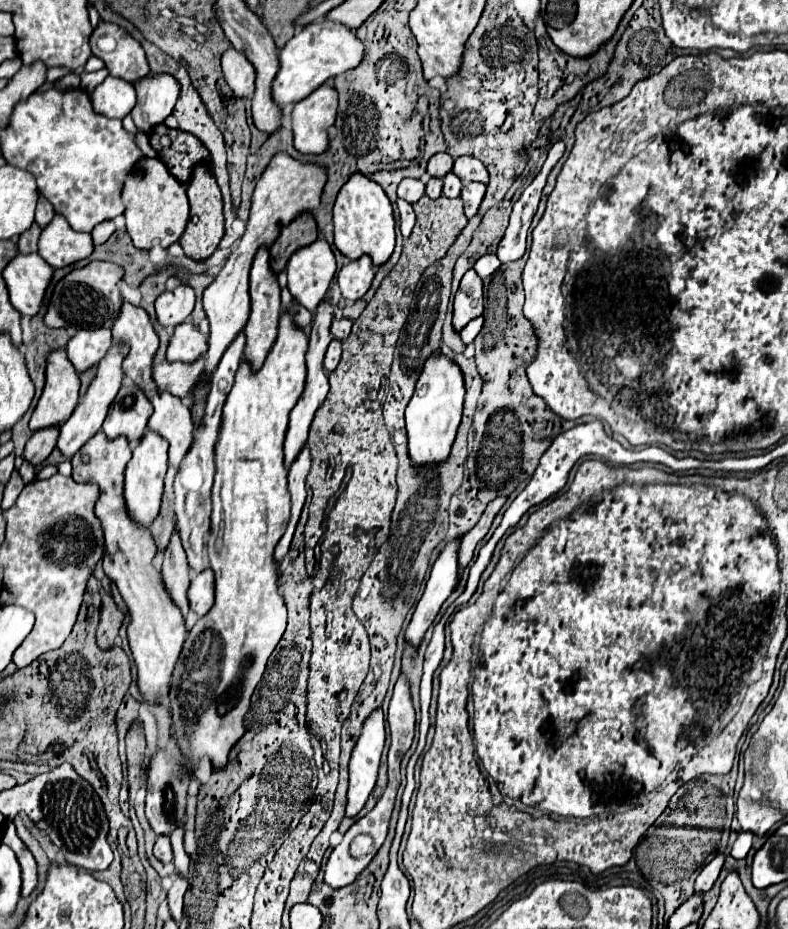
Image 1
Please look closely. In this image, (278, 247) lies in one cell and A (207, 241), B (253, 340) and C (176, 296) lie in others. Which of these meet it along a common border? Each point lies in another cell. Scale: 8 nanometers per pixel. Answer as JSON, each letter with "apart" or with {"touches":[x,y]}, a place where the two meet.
{"A":"apart","B":{"touches":[269,261]},"C":"apart"}

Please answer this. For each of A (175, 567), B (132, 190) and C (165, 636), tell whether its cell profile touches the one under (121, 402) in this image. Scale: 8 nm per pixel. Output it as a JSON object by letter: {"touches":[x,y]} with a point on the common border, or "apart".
{"A":"apart","B":"apart","C":{"touches":[116,437]}}

